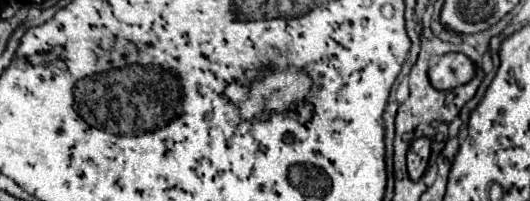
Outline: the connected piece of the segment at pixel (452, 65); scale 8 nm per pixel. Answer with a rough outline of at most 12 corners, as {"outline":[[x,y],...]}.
{"outline":[[464,53],[442,55],[430,67],[436,89],[456,89],[476,75]]}

